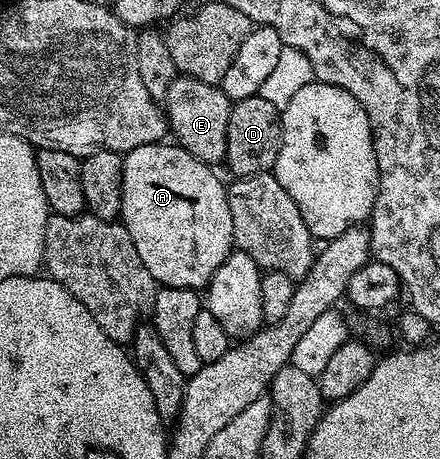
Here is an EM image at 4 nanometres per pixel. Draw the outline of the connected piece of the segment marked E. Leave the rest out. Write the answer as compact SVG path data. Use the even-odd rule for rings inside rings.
M179 75L168 87L164 112L173 140L187 149L192 156L211 167L226 161L226 136L232 102L218 85L209 85L195 77Z

